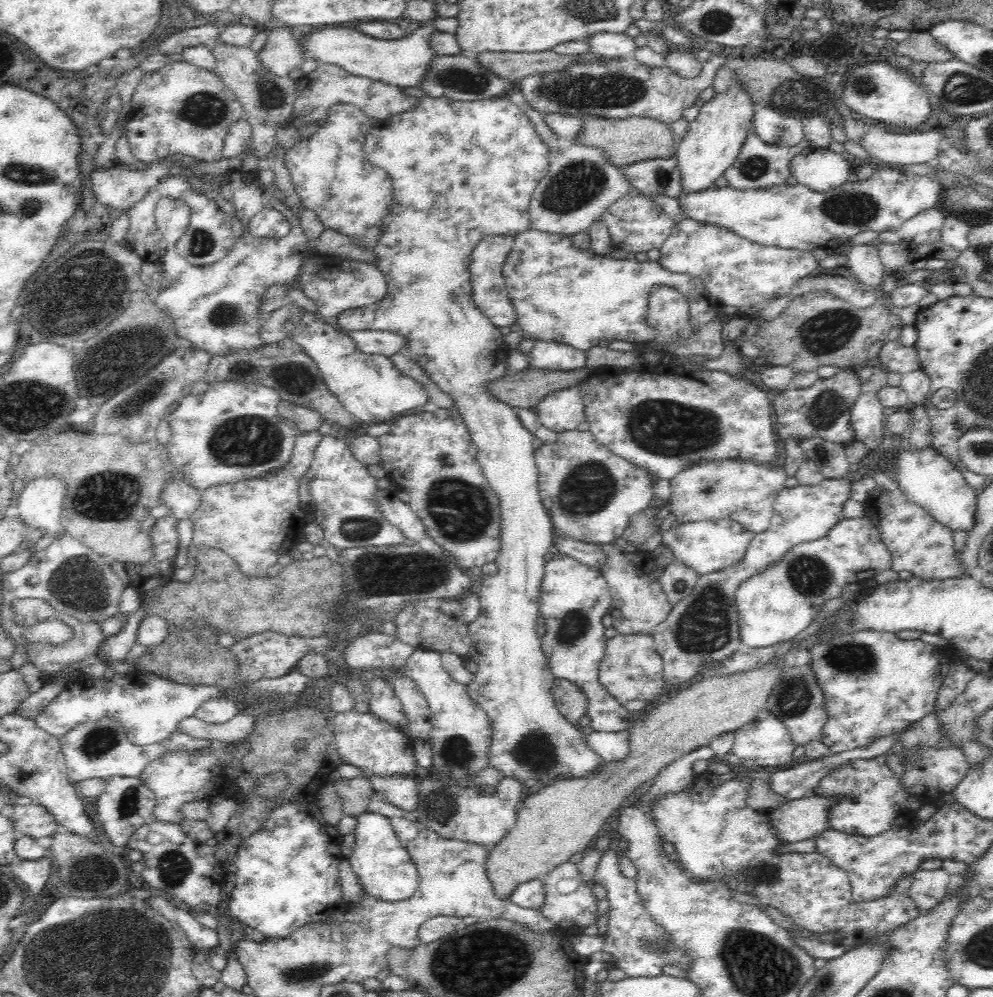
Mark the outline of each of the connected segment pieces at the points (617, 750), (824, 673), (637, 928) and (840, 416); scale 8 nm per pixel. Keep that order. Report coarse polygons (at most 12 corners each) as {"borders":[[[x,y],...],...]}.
{"borders":[[[628,728],[588,729],[583,737],[601,762],[628,754]],[[860,630],[810,650],[840,754],[932,717],[952,664]],[[617,841],[595,879],[606,889],[601,951],[626,978],[654,978],[667,940],[648,914],[637,881],[619,870]],[[839,370],[771,402],[779,443],[818,437],[856,442],[851,411],[861,392]]]}

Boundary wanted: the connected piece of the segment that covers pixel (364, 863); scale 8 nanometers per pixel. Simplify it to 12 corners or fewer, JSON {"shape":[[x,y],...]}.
{"shape":[[355,818],[348,859],[363,891],[410,898],[418,871],[390,819]]}

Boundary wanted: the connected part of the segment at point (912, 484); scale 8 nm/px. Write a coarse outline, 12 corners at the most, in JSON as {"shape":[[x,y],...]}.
{"shape":[[930,448],[900,450],[901,493],[947,529],[968,532],[976,490]]}

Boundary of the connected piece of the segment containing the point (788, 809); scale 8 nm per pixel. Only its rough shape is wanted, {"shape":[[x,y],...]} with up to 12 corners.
{"shape":[[809,793],[766,814],[782,841],[827,829],[829,796]]}

